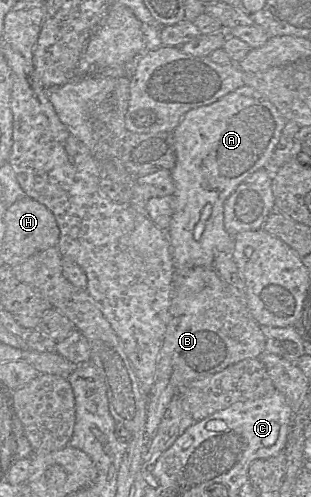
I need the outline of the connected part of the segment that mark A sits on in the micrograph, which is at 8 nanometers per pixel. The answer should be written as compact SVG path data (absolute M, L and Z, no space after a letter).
M243 85L217 101L187 111L173 131L176 163L170 170L174 182L174 209L166 229L177 285L198 291L208 281L216 254L232 254L234 236L224 227L224 202L236 187L258 169L269 167L273 151L287 120L259 91Z

